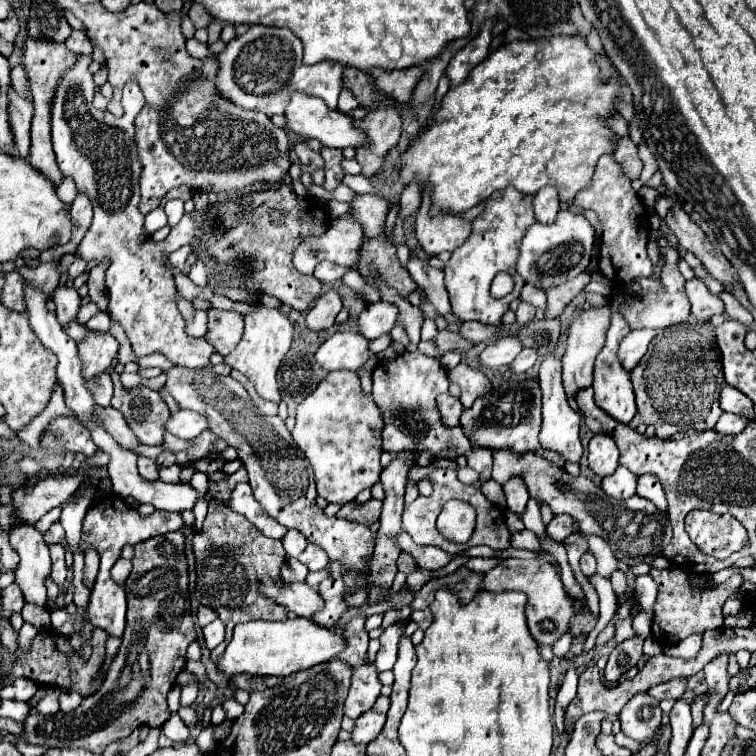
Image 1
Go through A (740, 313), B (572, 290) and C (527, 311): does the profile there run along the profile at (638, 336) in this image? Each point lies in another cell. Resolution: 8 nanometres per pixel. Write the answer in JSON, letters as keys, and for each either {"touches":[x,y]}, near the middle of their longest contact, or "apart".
{"A":"apart","B":"apart","C":"apart"}

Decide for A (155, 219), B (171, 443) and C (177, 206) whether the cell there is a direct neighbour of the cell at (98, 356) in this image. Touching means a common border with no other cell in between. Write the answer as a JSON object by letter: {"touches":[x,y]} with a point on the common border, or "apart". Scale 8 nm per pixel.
{"A":"apart","B":"apart","C":"apart"}

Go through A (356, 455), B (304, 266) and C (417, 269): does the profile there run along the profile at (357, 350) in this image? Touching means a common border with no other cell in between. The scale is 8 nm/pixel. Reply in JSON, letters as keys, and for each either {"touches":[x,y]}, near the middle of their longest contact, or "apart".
{"A":{"touches":[342,370]},"B":"apart","C":"apart"}

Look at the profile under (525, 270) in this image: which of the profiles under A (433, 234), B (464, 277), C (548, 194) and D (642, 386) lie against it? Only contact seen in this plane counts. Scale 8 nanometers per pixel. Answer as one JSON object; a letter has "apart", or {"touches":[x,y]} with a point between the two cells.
{"A":"apart","B":{"touches":[518,253]},"C":{"touches":[551,222]},"D":"apart"}

